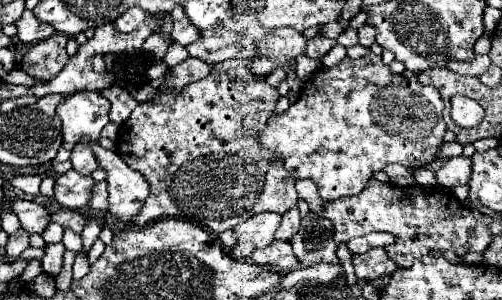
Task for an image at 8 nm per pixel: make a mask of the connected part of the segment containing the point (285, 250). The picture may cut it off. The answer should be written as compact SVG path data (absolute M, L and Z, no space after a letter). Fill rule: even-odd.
M274 240L264 250L256 250L252 254L252 260L258 264L270 264L272 268L278 268L282 272L292 272L300 268L300 262L292 252L292 242L282 242L282 240Z

